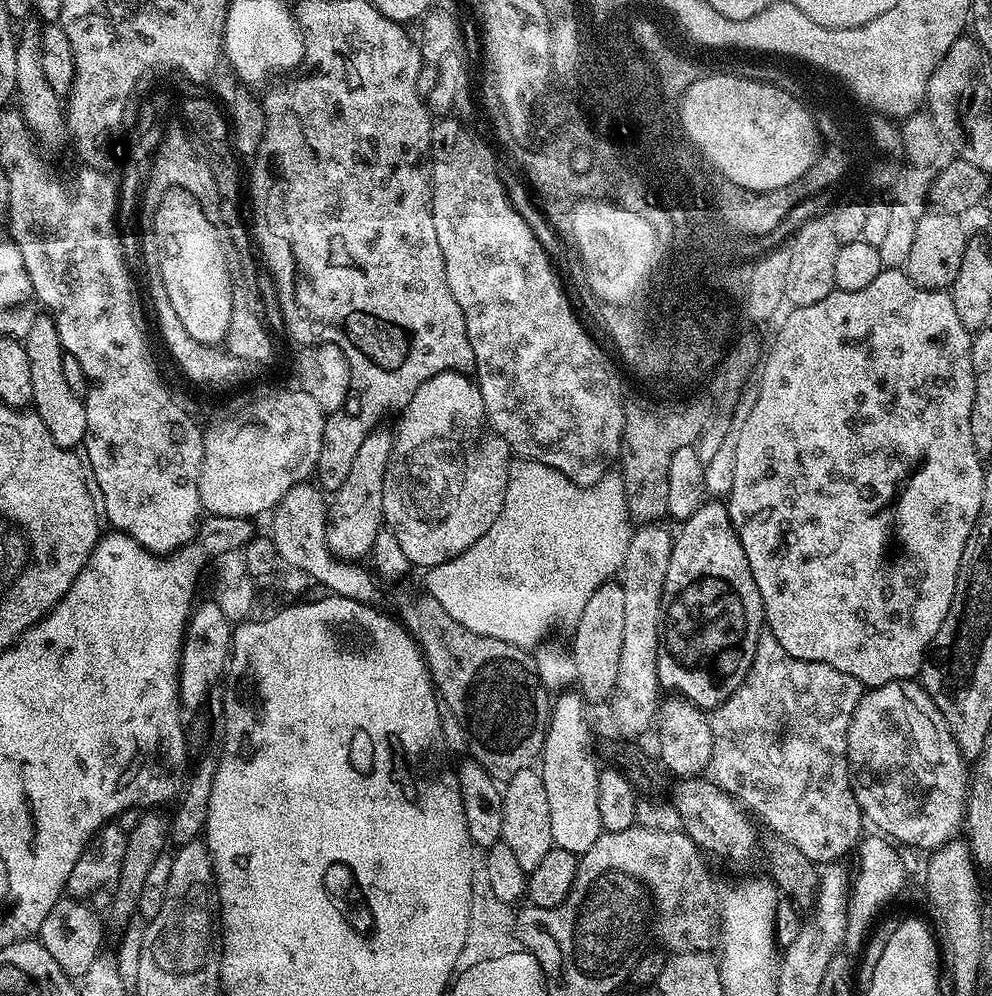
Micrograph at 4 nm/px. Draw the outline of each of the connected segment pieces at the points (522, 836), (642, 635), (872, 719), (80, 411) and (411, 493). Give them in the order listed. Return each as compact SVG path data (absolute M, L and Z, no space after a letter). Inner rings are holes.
M535 767L518 770L518 774L503 785L502 799L502 843L514 850L518 866L522 866L526 874L530 873L554 847L550 834L550 802L546 802L546 786L539 771Z
M644 526L642 530L637 529L631 538L630 546L627 548L626 558L623 559L623 566L620 568L618 573L618 583L623 590L623 642L621 657L619 658L618 664L618 682L616 683L616 689L609 697L608 706L616 712L612 712L608 716L608 724L606 729L603 730L603 736L612 742L628 742L630 740L636 739L638 736L642 735L648 728L649 730L653 727L655 720L657 718L657 712L660 703L660 695L658 696L658 690L661 691L662 685L659 680L659 675L657 672L657 664L662 656L662 629L663 629L663 619L666 615L666 597L664 594L665 584L666 584L666 573L669 570L670 554L672 553L673 539L672 536L658 528L658 526Z
M915 679L895 680L870 688L860 697L848 731L848 766L853 778L852 790L860 788L858 800L864 800L864 796L868 796L868 800L876 800L876 808L868 808L863 815L869 821L873 820L885 837L931 850L951 839L957 833L955 830L959 824L961 827L966 800L952 800L952 796L966 796L966 761L950 730L944 732L945 727L946 718L942 714L936 716L936 703L924 693ZM920 760L924 760L924 768L928 768L928 772L924 772L924 776L928 776L928 780L924 780L924 788L928 788L928 784L932 784L932 788L940 788L940 792L936 792L936 800L912 800L912 808L908 808L908 800L904 800L904 808L900 808L900 804L888 804L888 796L896 796L896 792L904 788L908 768L912 768L912 780L920 780L920 776L916 776L916 772L920 772Z
M37 315L36 321L32 323L28 331L26 347L30 358L31 403L34 405L34 410L46 422L46 430L50 430L50 438L54 438L58 446L73 450L79 449L79 444L81 447L88 436L86 406L82 396L71 389L67 374L64 373L65 351L63 345L60 344L56 321L51 315Z
M443 372L434 378L430 378L416 392L411 404L403 413L404 421L400 424L400 429L394 432L394 445L392 447L391 463L384 470L384 485L382 486L382 510L384 511L384 523L387 531L398 542L402 554L408 559L409 565L425 570L436 570L441 565L447 565L461 559L465 555L467 548L475 549L484 535L494 526L498 514L502 514L502 502L506 498L506 486L508 485L508 469L510 467L510 449L505 442L488 424L488 415L482 402L482 394L475 383L468 384L469 377L458 372Z

